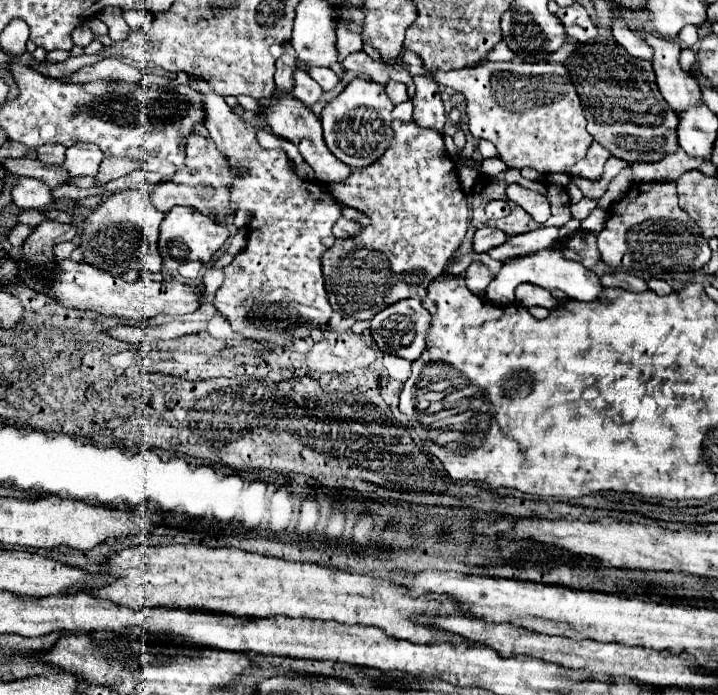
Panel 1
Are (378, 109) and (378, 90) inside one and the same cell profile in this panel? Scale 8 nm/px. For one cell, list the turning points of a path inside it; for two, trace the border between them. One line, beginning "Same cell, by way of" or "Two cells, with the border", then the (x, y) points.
Same cell, by way of (371, 97)

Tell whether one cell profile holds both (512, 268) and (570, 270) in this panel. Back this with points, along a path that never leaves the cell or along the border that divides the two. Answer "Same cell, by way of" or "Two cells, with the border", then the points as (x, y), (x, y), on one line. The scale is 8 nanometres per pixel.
Same cell, by way of (529, 273)

